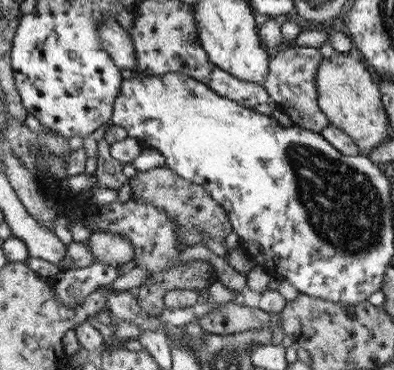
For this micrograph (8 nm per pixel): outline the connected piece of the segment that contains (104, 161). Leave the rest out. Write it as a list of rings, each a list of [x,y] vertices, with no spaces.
[[[101,139],[98,141],[97,171],[94,175],[97,177],[98,187],[106,189],[119,189],[128,184],[128,178],[123,174],[124,164],[111,157],[110,144]]]

